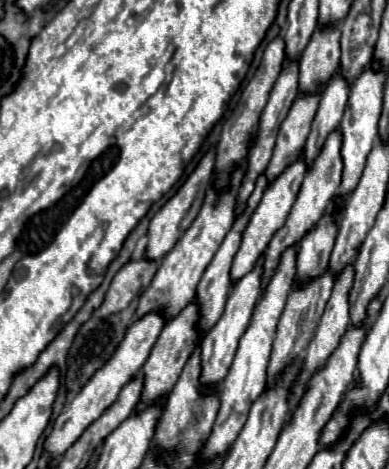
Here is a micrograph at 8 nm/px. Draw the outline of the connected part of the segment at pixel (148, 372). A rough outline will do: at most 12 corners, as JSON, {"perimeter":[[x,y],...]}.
{"perimeter":[[197,306],[167,322],[143,364],[143,398],[167,398],[197,346]]}

